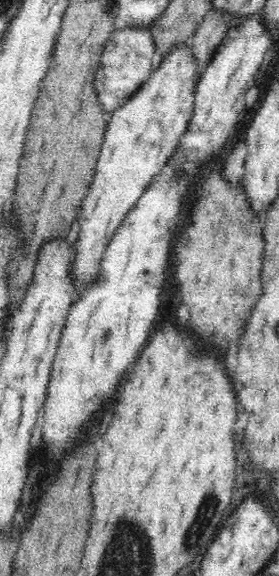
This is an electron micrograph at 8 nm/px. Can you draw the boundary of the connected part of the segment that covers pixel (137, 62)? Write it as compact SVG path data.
M130 26L115 30L105 43L94 88L104 111L110 115L117 110L151 76L152 59L156 53L154 36L147 26Z

